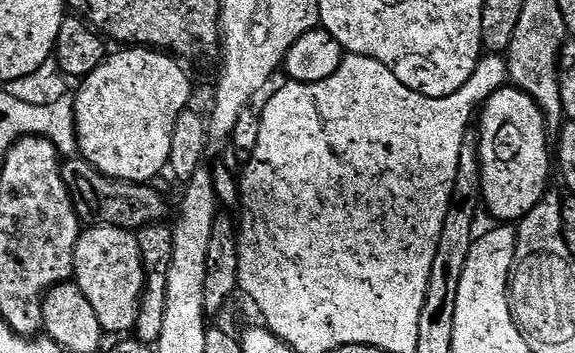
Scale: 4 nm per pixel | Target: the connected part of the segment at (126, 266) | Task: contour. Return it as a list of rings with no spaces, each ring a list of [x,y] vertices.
[[[87,226],[76,241],[72,279],[95,309],[103,332],[129,332],[138,316],[142,293],[146,289],[137,234],[122,227]]]

